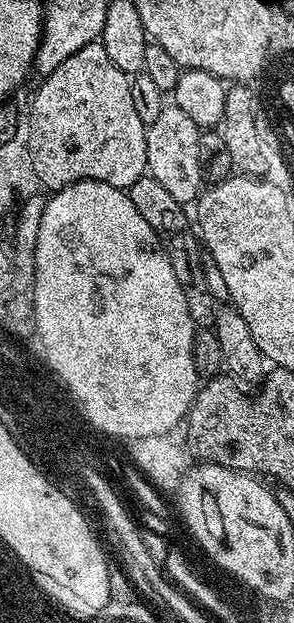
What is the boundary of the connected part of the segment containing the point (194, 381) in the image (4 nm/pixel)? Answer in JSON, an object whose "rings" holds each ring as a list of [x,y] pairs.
{"rings":[[[77,181],[68,187],[51,192],[46,197],[44,215],[40,215],[40,231],[36,239],[36,247],[32,254],[34,268],[33,290],[40,296],[39,304],[33,310],[32,324],[38,328],[38,341],[42,344],[42,353],[50,364],[50,373],[54,377],[61,374],[69,382],[70,389],[78,394],[91,420],[103,429],[111,427],[118,433],[131,433],[131,436],[142,436],[146,433],[162,432],[167,423],[183,424],[190,405],[200,388],[200,378],[196,363],[193,362],[193,345],[196,326],[192,315],[188,315],[188,301],[184,299],[184,287],[180,287],[180,279],[176,279],[176,271],[172,271],[172,263],[168,259],[162,242],[156,231],[148,227],[144,215],[136,211],[129,192],[112,187],[106,181]]]}

